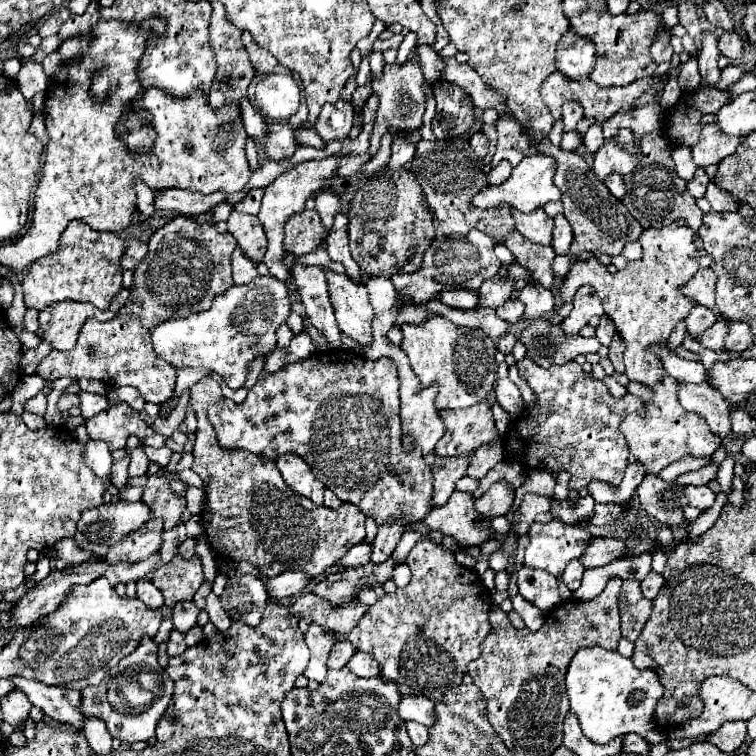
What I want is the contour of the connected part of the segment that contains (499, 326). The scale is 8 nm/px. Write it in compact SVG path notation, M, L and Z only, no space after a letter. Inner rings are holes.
M431 300L427 302L427 308L431 312L435 312L437 316L445 316L449 318L453 324L459 326L467 326L467 328L475 328L481 330L485 336L497 340L501 336L505 336L509 332L509 322L501 320L499 316L495 316L495 312L491 308L475 308L475 310L457 310L457 308L449 308L445 304L441 304L439 300Z

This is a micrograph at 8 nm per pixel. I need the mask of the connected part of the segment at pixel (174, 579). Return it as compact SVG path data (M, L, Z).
M175 556L169 564L155 568L149 580L161 590L167 608L173 608L177 602L189 602L193 592L197 592L197 588L203 584L201 558L193 556L185 560Z

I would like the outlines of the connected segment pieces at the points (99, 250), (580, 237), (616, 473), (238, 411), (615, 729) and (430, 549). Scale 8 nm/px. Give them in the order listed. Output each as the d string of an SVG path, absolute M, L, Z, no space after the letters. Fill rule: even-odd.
M73 220L67 230L61 234L59 250L43 256L41 260L33 262L33 266L23 274L23 300L27 308L43 310L53 302L61 300L79 300L97 306L99 310L107 310L111 298L121 288L121 268L119 258L123 254L123 240L113 232L97 232L91 230L89 224L81 220ZM81 282L81 288L79 288Z
M547 138L543 142L537 144L537 152L541 154L549 154L557 160L557 174L555 174L555 186L563 192L563 208L565 208L565 218L569 220L571 228L573 228L573 242L569 248L567 256L555 256L553 258L553 274L555 278L563 278L569 272L569 258L579 258L579 254L583 250L587 252L605 252L609 256L619 256L625 242L631 242L635 238L639 238L641 234L641 224L637 224L633 220L633 216L629 216L627 208L623 208L623 202L617 200L607 186L597 180L595 172L591 170L591 166L587 164L587 160L577 154L577 152L567 152L559 146L553 146Z
M525 356L517 362L517 370L537 394L539 416L535 426L535 420L523 412L515 426L511 426L503 436L507 460L521 462L525 468L539 468L541 462L551 474L557 474L557 470L563 468L571 474L571 490L581 490L591 480L603 480L617 486L629 458L629 446L619 426L629 414L643 412L645 404L633 394L613 398L605 384L583 374L577 362L565 362L561 366L551 364L549 368L543 368Z
M345 352L313 354L259 378L241 404L223 400L221 404L209 406L207 412L213 428L217 428L219 444L223 448L249 450L269 460L293 452L311 466L315 476L333 490L339 500L359 506L361 512L373 516L377 524L387 524L397 516L407 516L417 522L433 510L431 466L425 464L421 452L405 452L401 448L399 378L397 368L389 358L373 362Z
M599 646L581 648L565 674L567 696L571 704L571 712L577 716L581 724L581 732L587 740L595 744L605 744L615 736L635 732L645 738L649 744L657 744L665 740L665 734L655 730L653 724L653 708L661 698L661 682L655 672L637 670L631 658L621 656L619 652L605 650Z
M423 540L413 546L407 556L407 566L411 568L413 576L411 582L405 588L397 588L397 594L393 594L391 600L387 594L379 598L377 604L363 614L359 624L347 636L337 634L335 640L347 638L357 650L373 654L381 666L381 678L397 684L399 694L425 696L437 702L449 688L461 684L463 676L467 674L467 664L477 660L479 644L491 632L491 624L487 620L491 596L477 572L463 568L451 550L445 550L431 540Z

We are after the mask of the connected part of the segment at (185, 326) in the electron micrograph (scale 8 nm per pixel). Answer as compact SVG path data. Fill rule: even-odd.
M271 274L255 278L249 286L233 286L225 294L217 296L213 300L213 306L205 312L191 314L187 318L175 318L159 324L153 332L153 348L155 352L171 362L177 368L207 368L211 372L217 372L229 388L241 388L245 384L245 370L247 364L269 350L275 348L275 332L277 328L287 320L287 314L291 310L291 302L287 296L287 288L283 282L273 278Z

